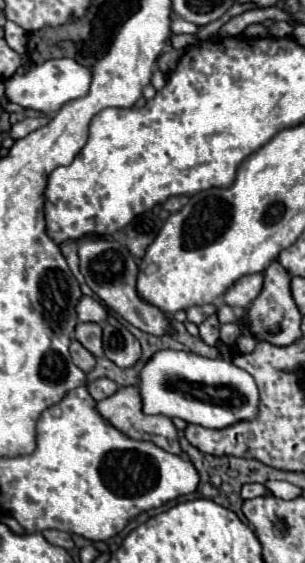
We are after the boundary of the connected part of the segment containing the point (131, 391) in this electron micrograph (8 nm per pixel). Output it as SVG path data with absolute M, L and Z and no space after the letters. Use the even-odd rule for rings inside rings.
M128 385L128 387L120 387L112 397L104 399L98 403L98 411L102 413L102 417L106 417L114 427L118 427L124 435L138 439L138 441L152 441L158 447L162 447L168 453L174 455L184 455L184 451L178 445L178 431L172 423L170 417L166 415L146 415L142 411L142 397L140 397L140 389L136 385Z

